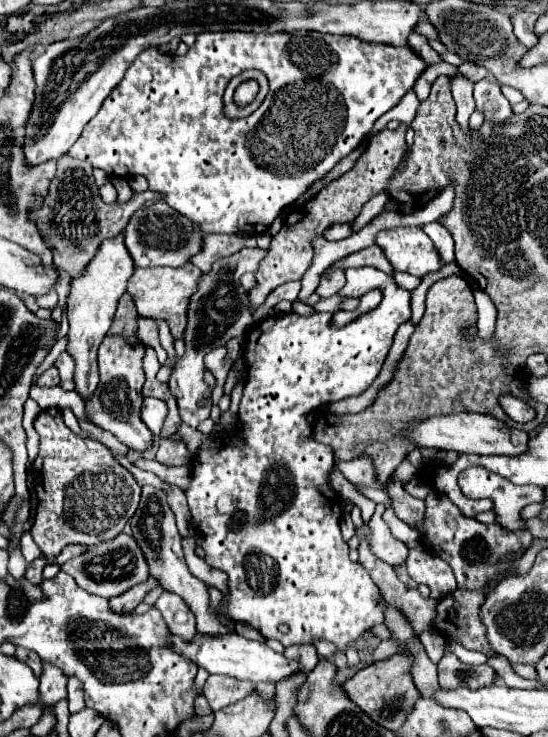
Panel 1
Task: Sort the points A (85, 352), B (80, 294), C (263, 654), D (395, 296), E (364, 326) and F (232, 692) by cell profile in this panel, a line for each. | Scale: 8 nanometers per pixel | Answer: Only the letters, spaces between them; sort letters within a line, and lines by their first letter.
A B
C
D E
F

